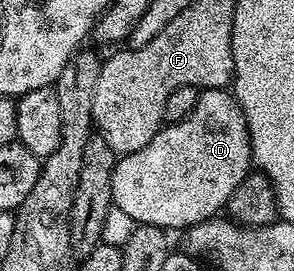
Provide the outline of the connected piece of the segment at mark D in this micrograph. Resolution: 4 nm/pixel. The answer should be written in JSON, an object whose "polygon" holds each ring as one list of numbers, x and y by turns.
{"polygon":[[229,89,203,90,188,117,163,125,140,152,123,154,115,161,110,189,113,209,123,210,134,224,158,226,167,232,186,232,194,225,213,219,219,213,217,210,229,203,232,192,240,188,251,170,250,133,242,105]]}

